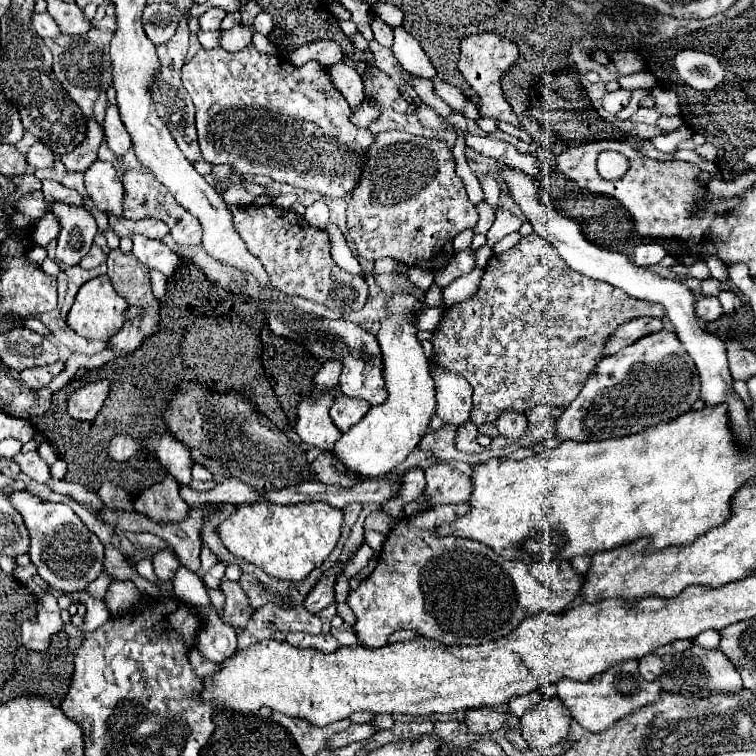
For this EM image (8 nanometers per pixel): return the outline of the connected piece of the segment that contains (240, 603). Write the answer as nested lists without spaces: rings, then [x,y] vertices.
[[[223,579],[221,589],[227,597],[225,611],[223,611],[223,621],[233,625],[233,627],[245,627],[253,609],[249,607],[249,601],[247,601],[243,589],[239,587],[239,583],[229,583],[227,579]]]

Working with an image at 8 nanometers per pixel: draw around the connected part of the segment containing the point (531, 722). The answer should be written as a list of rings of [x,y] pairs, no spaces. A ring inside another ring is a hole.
[[[559,697],[543,699],[521,717],[521,735],[533,749],[549,749],[567,737],[569,719]]]

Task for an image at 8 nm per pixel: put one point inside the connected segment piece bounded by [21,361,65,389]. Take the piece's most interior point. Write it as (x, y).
(37, 377)

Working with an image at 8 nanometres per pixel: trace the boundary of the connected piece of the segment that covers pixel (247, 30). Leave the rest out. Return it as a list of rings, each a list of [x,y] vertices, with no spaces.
[[[235,25],[229,31],[223,31],[221,35],[221,47],[227,51],[241,51],[253,43],[253,27],[247,25]]]

